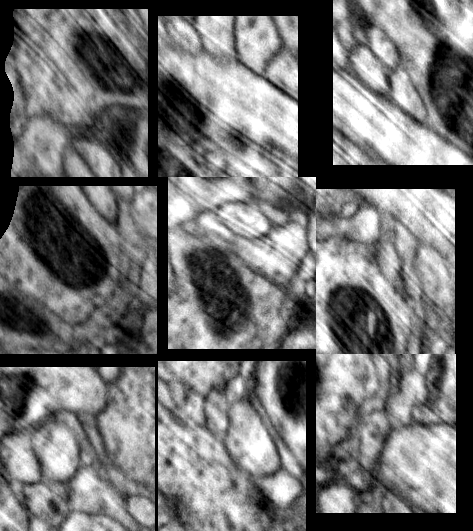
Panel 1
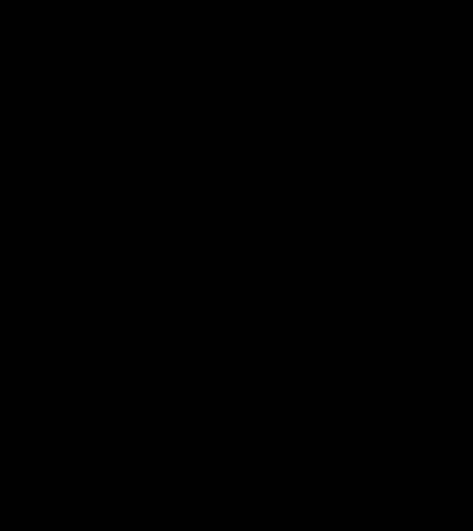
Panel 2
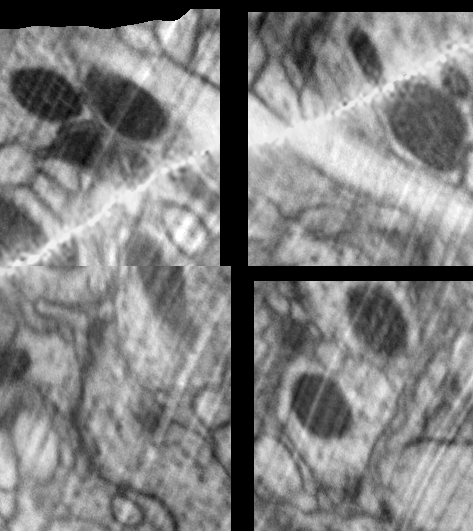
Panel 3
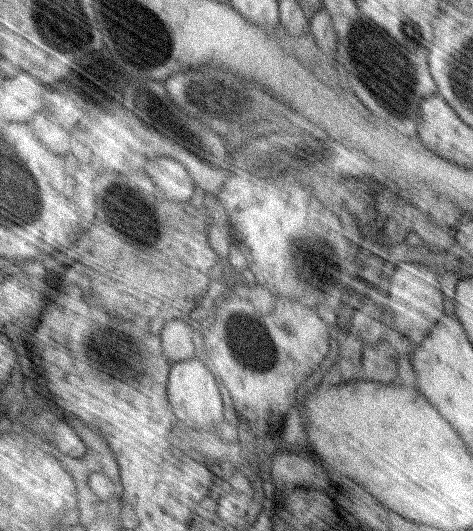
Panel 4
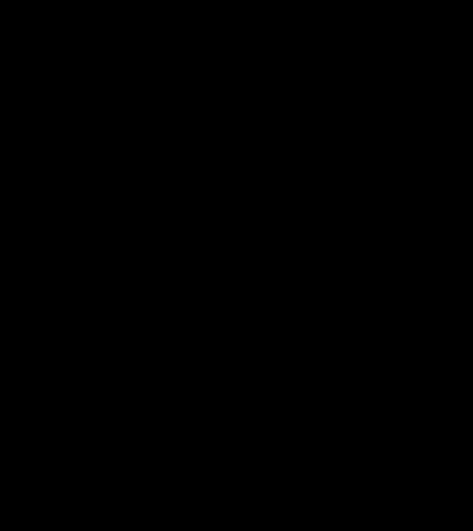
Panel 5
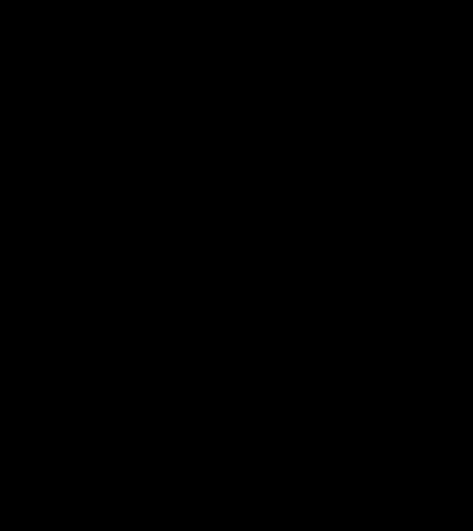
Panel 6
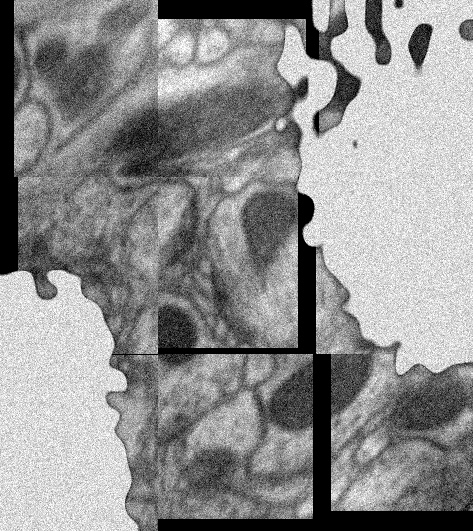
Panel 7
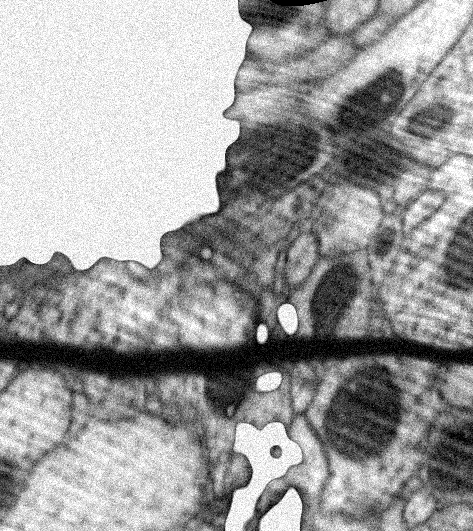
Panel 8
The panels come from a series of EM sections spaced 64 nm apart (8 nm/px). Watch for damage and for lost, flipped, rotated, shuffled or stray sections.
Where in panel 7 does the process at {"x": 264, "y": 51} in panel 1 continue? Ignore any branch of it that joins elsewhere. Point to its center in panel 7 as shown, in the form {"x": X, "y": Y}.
{"x": 273, "y": 31}

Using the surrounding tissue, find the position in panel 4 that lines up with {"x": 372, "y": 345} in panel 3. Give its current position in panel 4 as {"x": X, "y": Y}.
{"x": 304, "y": 287}

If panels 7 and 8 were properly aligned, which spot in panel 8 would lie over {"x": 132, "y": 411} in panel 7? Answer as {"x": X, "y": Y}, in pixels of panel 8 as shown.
{"x": 178, "y": 457}

